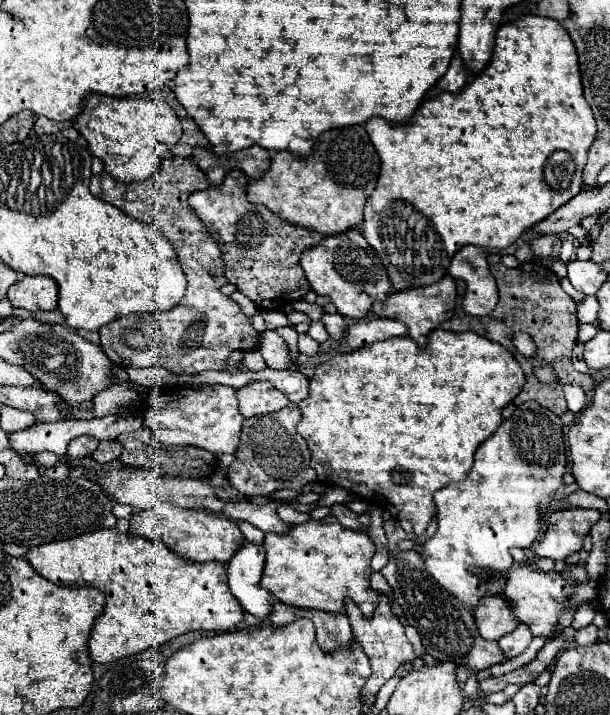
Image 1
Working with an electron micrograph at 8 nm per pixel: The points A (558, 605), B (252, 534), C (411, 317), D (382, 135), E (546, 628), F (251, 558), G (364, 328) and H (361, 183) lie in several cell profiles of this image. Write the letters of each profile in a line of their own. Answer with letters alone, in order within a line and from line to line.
A E
B
C
D
F
G
H

